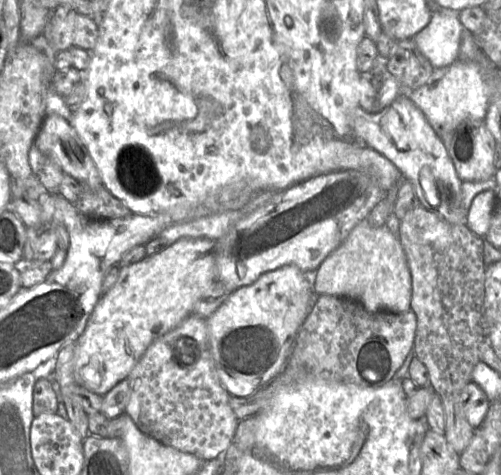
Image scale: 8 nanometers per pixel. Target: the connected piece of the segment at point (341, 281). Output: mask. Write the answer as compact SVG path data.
M368 222L356 225L346 239L319 265L312 274L312 286L317 296L333 295L359 303L370 312L404 313L410 310L412 297L411 273L400 239L389 228L372 227Z

